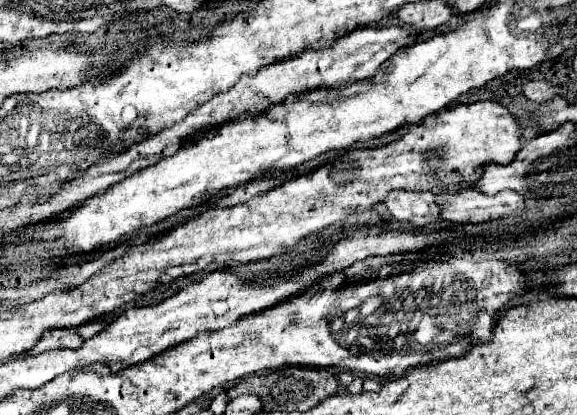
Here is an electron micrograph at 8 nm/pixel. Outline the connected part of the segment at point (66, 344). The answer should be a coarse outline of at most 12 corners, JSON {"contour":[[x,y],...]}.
{"contour":[[75,328],[49,330],[25,354],[51,348],[79,348],[83,338]]}

